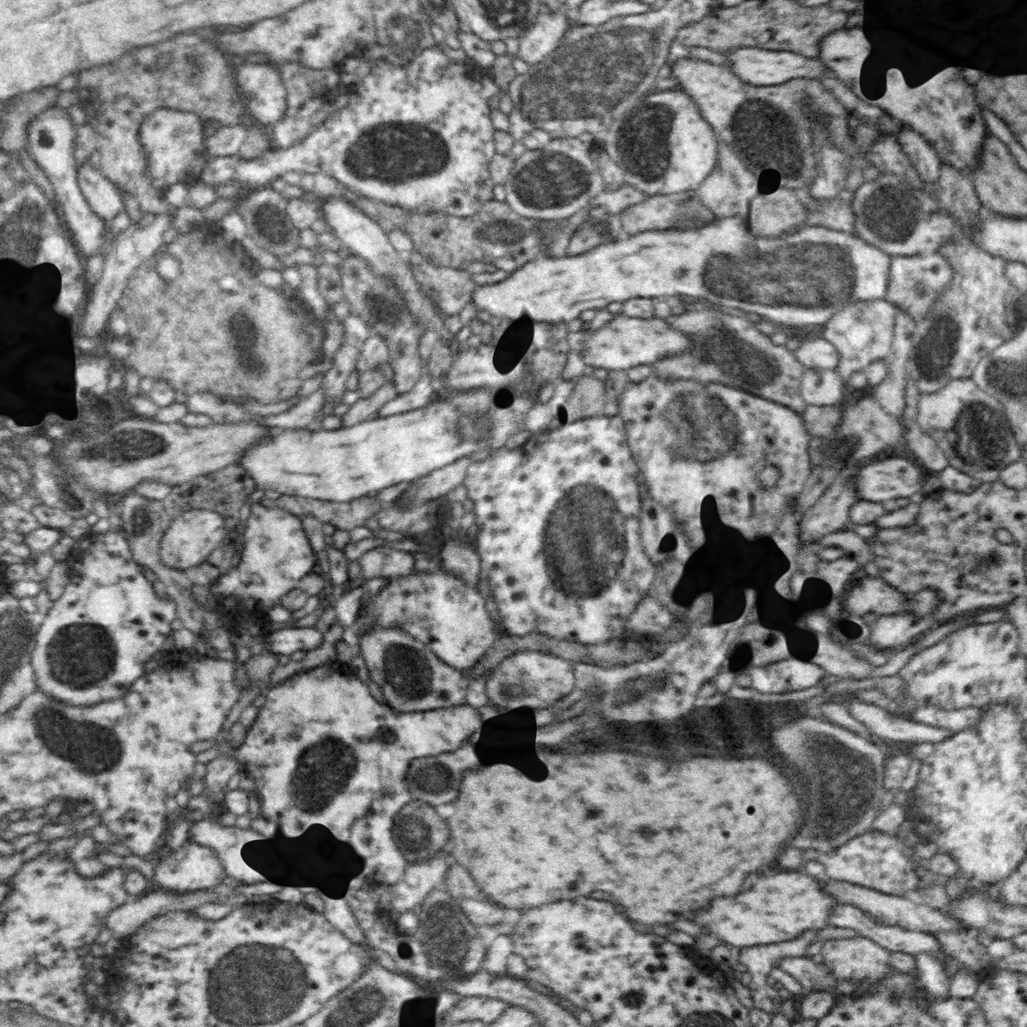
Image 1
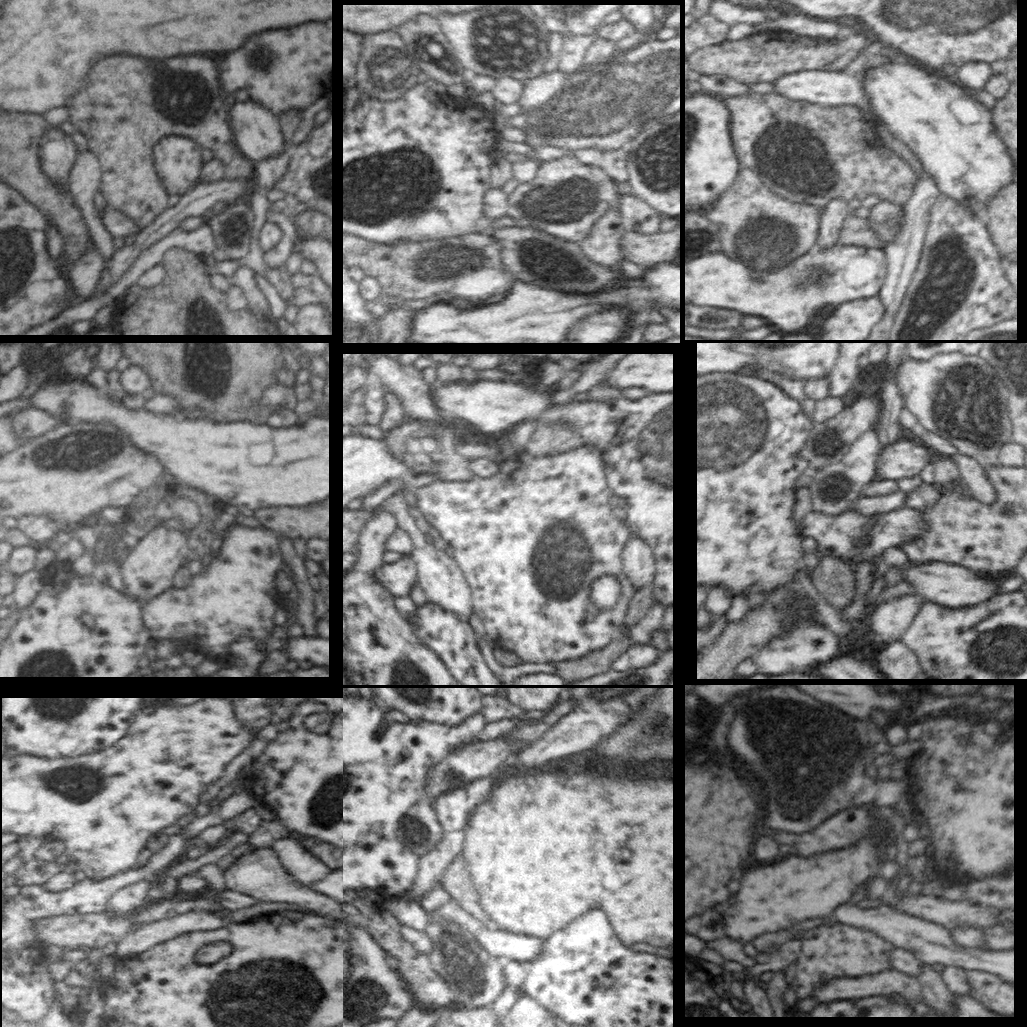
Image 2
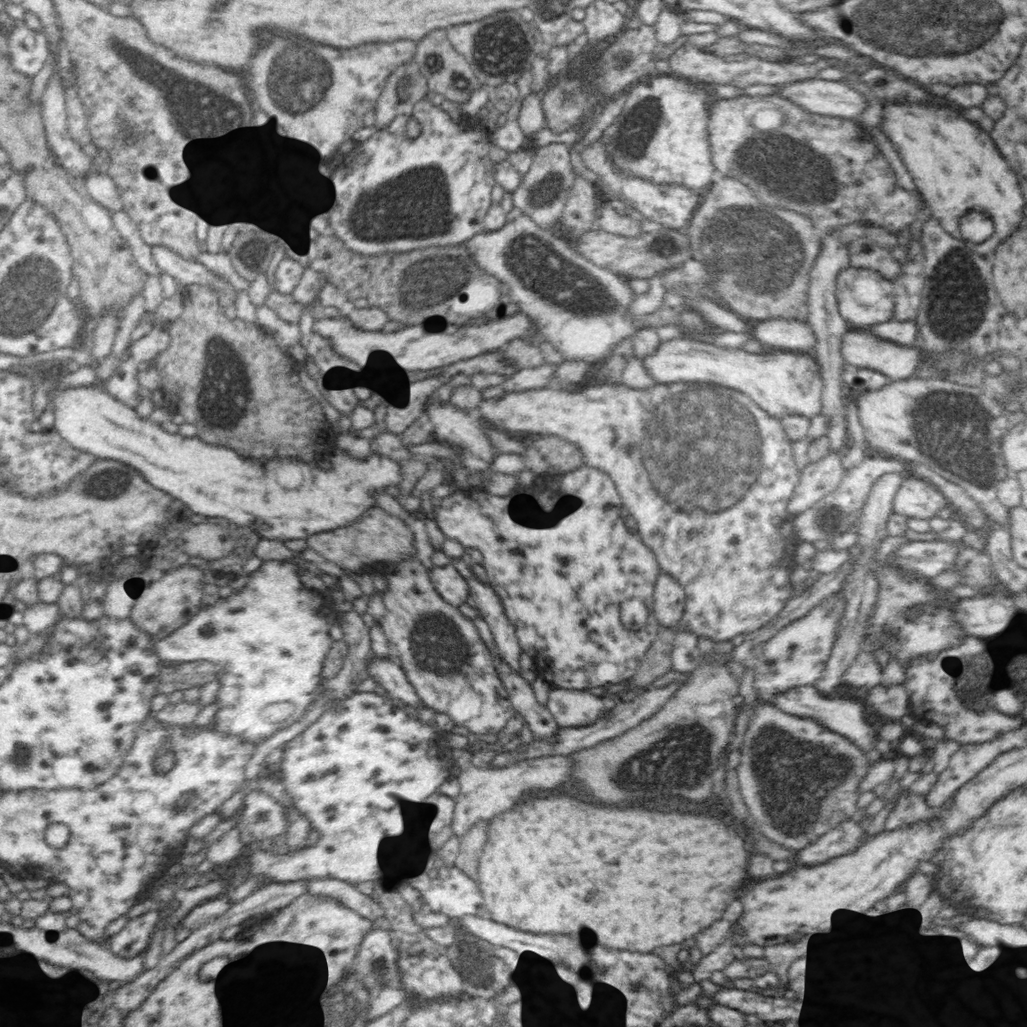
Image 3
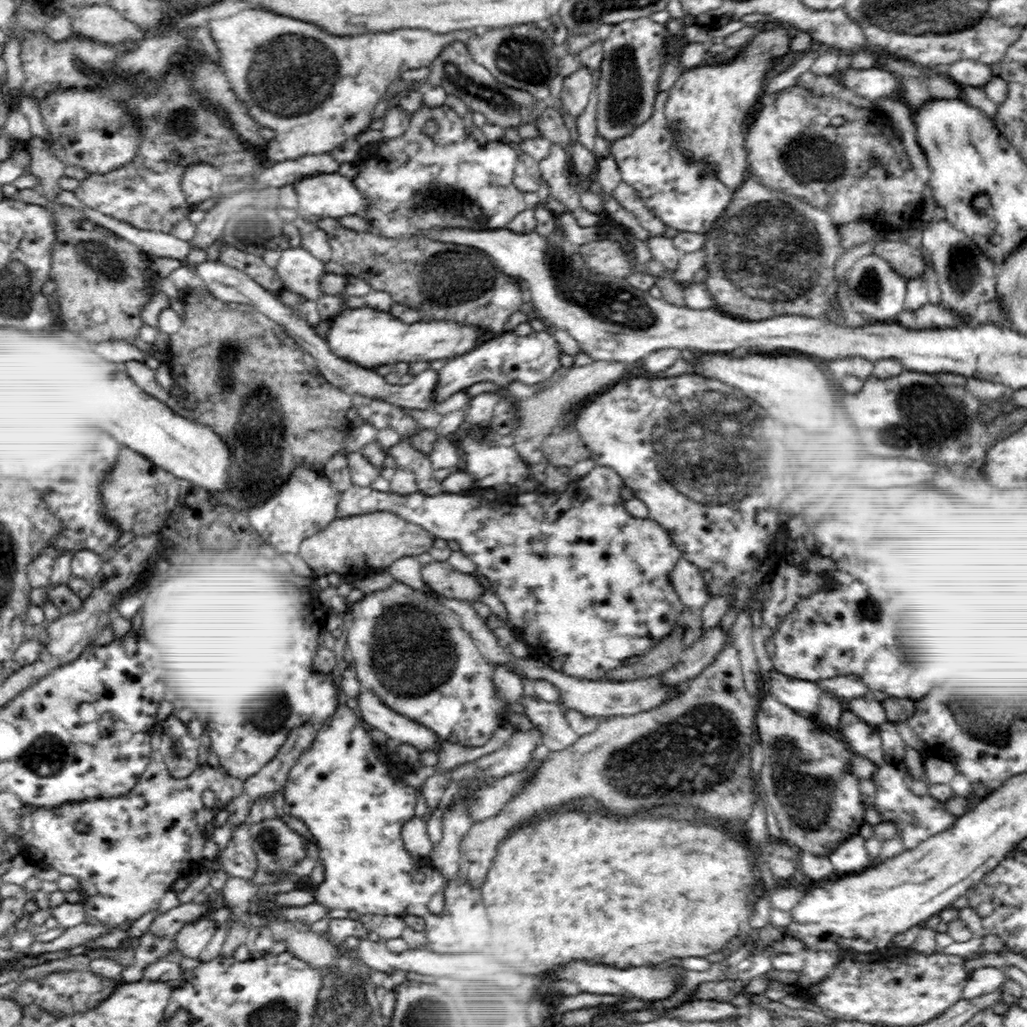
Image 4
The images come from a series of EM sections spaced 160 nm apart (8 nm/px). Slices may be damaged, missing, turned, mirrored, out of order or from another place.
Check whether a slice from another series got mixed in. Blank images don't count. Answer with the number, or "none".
none

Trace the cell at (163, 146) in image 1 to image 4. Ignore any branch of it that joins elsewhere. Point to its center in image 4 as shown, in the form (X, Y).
(201, 182)

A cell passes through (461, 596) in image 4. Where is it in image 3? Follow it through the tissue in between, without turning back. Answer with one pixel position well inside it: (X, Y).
(451, 586)

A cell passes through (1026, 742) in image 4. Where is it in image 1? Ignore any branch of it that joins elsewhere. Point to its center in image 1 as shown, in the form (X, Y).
(981, 663)

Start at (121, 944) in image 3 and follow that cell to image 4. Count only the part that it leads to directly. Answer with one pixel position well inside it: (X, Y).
(161, 939)

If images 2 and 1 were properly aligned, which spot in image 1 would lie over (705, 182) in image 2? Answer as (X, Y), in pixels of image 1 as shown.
(695, 172)

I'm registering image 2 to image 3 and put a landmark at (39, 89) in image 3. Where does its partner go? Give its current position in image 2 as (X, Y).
(11, 77)

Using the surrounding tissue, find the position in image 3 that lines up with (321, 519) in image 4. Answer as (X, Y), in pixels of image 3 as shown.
(331, 529)

